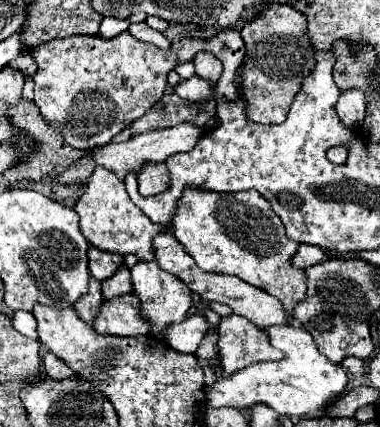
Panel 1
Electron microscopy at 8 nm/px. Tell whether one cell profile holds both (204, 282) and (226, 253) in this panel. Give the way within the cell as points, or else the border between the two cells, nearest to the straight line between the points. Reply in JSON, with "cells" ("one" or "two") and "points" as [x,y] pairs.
{"cells":"two","points":[[173,234],[175,239],[183,245],[185,253],[195,260],[199,269],[206,272],[239,277],[245,283],[254,285],[266,292]]}

